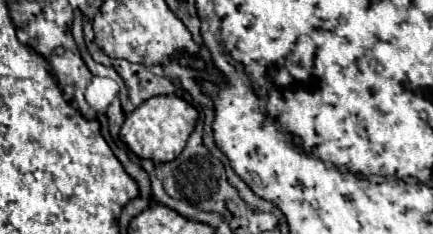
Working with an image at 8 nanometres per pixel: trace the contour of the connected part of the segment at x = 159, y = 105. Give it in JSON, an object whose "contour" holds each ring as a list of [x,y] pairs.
{"contour":[[[178,96],[150,98],[142,106],[138,106],[132,114],[126,116],[126,122],[122,124],[122,130],[120,130],[120,138],[138,158],[148,158],[154,164],[170,162],[186,146],[186,140],[194,130],[196,118],[198,118],[198,112]]]}

